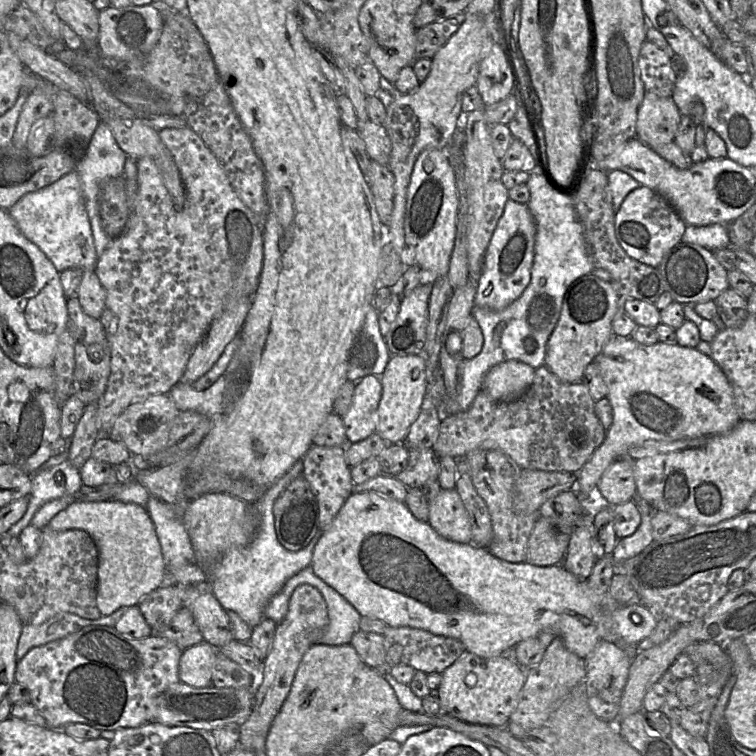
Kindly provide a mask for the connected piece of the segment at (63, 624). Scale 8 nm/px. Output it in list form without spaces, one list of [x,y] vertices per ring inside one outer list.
[[[121,607],[108,616],[85,619],[78,615],[62,612],[40,625],[23,625],[16,648],[16,659],[20,661],[27,652],[38,646],[67,637],[90,625],[114,627],[128,607]]]

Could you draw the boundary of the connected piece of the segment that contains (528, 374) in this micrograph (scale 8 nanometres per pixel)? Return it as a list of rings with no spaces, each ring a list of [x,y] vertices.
[[[518,360],[496,364],[486,373],[482,391],[496,401],[512,401],[531,386],[536,369]]]

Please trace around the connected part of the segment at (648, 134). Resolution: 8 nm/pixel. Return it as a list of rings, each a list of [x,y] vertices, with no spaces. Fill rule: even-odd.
[[[646,92],[637,114],[637,136],[649,147],[674,142],[681,113],[672,97]]]

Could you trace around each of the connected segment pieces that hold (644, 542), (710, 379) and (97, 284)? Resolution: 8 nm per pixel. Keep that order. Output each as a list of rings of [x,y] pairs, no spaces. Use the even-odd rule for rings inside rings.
[[[638,495],[633,501],[639,509],[641,523],[634,534],[618,540],[612,554],[615,565],[638,555],[654,540],[652,535],[652,519],[657,510]]]
[[[612,335],[593,362],[599,366],[608,388],[607,398],[613,409],[613,423],[606,431],[605,440],[577,473],[575,492],[581,501],[597,488],[604,471],[625,456],[630,448],[647,440],[676,441],[725,434],[741,421],[732,386],[724,372],[711,357],[695,348],[660,341],[644,345],[632,337]]]
[[[94,269],[85,271],[76,291],[83,311],[92,318],[100,319],[106,302],[106,291]]]

